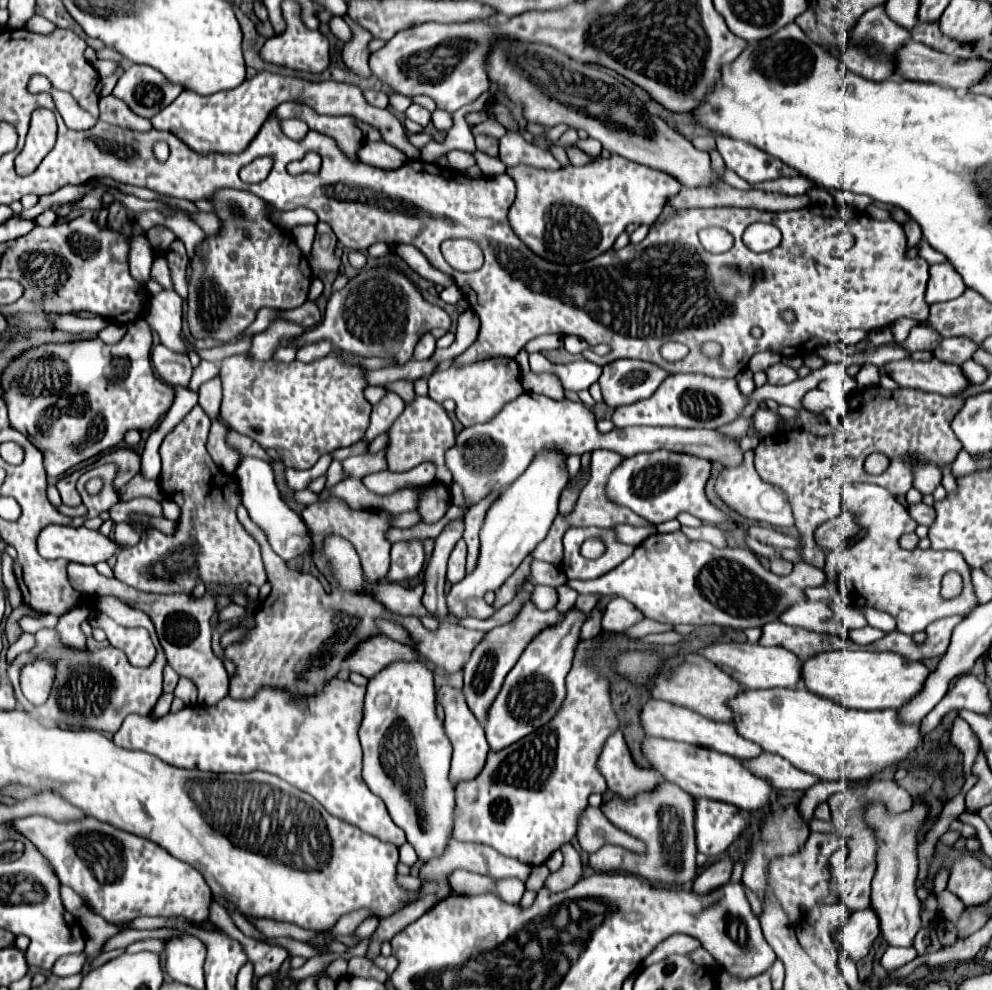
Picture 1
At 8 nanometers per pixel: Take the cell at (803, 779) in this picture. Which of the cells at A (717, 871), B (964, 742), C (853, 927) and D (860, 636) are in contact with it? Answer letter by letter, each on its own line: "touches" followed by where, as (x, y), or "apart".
A: apart
B: apart
C: apart
D: apart

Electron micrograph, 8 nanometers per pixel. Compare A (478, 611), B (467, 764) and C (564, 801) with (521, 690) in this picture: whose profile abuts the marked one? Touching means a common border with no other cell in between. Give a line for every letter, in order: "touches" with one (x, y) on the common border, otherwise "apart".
A: apart
B: touches (485, 737)
C: touches (556, 712)

